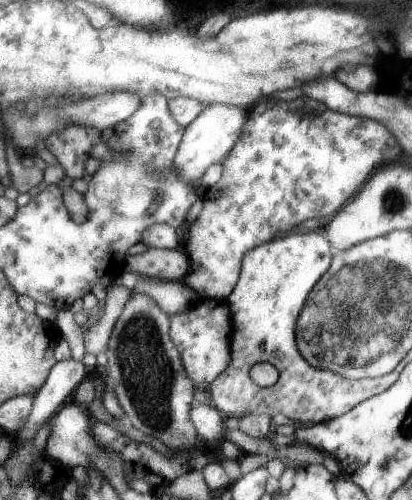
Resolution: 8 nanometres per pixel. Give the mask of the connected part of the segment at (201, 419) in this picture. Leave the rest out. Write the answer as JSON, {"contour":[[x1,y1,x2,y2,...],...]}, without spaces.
{"contour":[[208,405,193,406,188,411,188,418,195,424,197,434,204,442,222,442,227,428,220,412]]}

